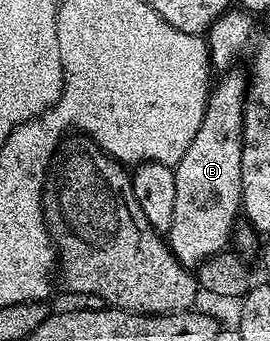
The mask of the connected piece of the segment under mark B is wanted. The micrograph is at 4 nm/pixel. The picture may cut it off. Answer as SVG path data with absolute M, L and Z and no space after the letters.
M227 70L210 89L205 114L201 118L201 126L197 126L197 134L193 142L189 142L189 150L181 154L181 162L174 165L177 182L177 199L173 201L173 226L165 233L165 239L173 255L188 270L195 270L199 265L217 255L232 243L236 231L235 219L240 219L243 203L243 175L241 174L241 158L243 157L243 107L247 101L249 76L246 71Z

